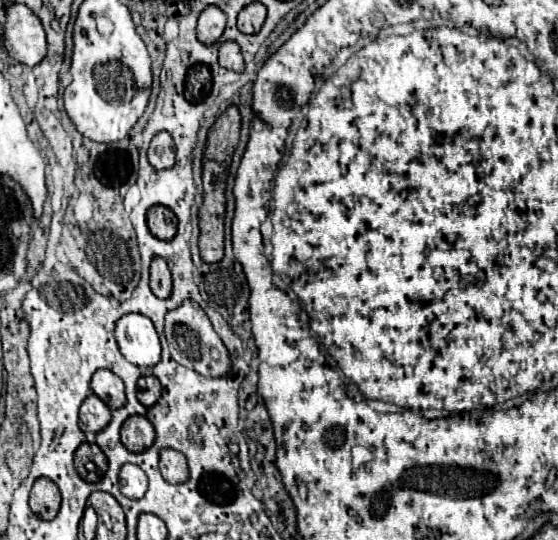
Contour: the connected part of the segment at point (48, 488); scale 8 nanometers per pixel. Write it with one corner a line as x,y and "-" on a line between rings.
37,478
31,490
31,510
43,520
53,520
61,506
61,494
49,478

